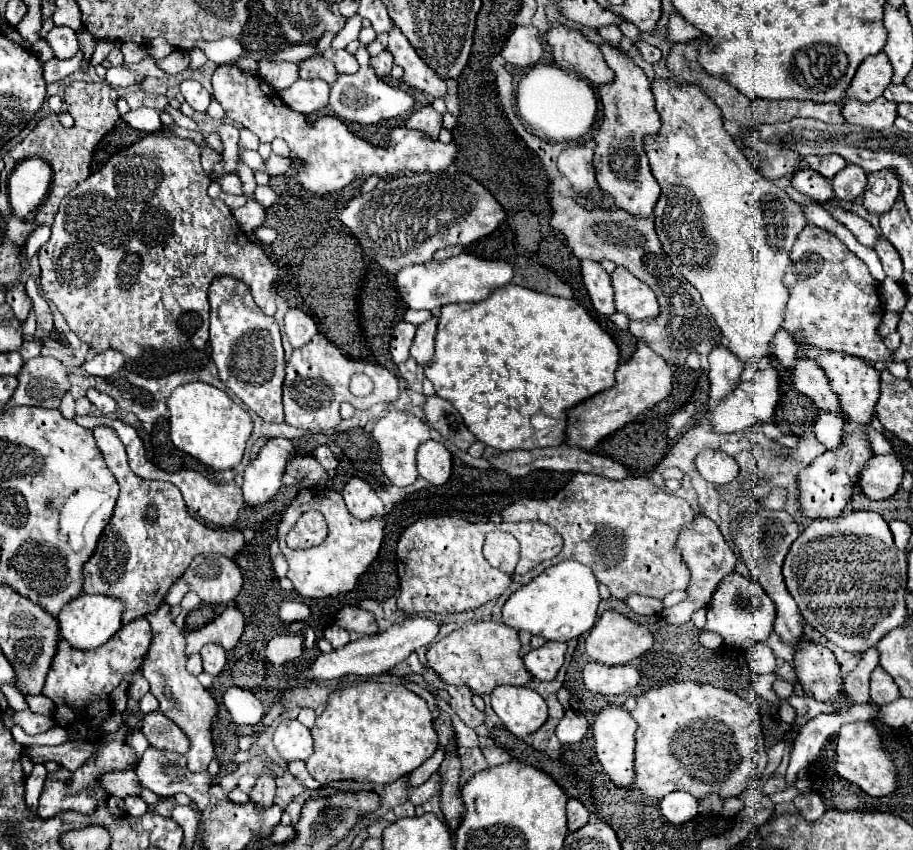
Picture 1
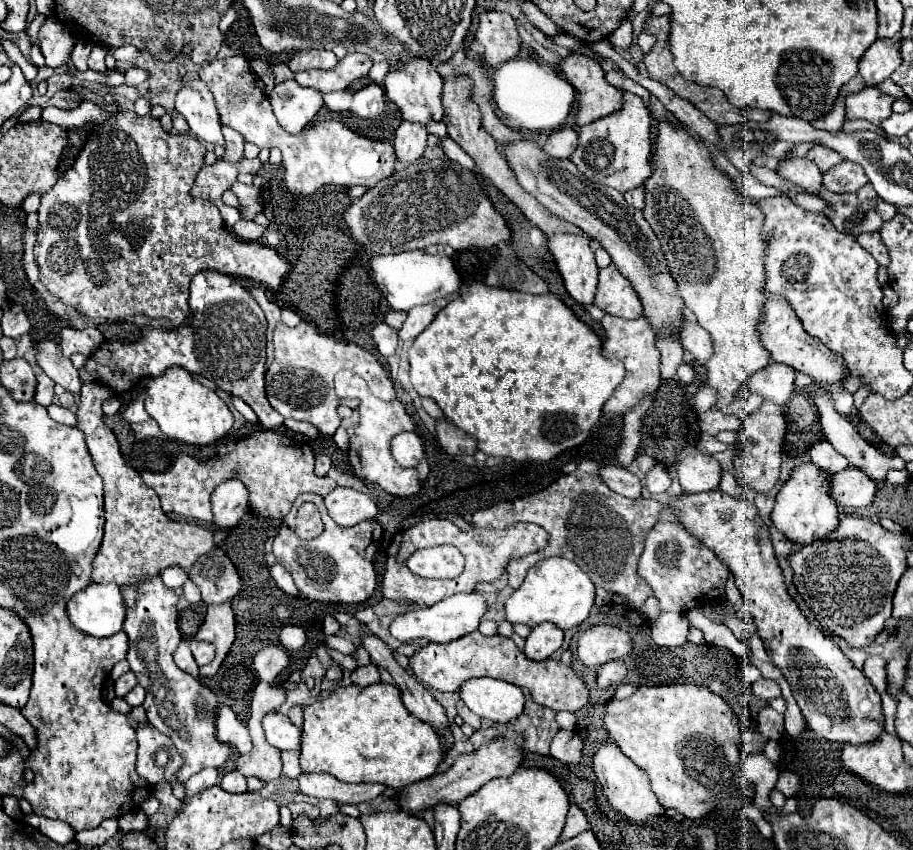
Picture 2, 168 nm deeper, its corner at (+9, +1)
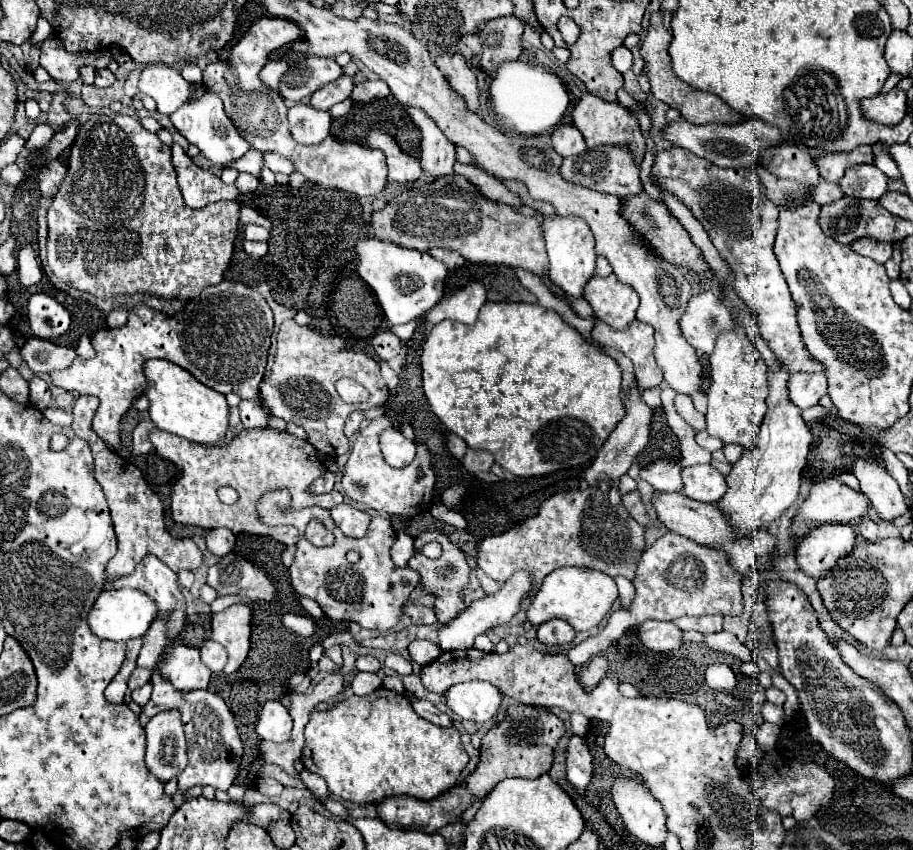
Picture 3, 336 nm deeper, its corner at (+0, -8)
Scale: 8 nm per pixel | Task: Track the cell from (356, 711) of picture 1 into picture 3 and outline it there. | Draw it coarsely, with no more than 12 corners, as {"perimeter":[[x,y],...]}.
{"perimeter":[[378,688],[314,710],[302,762],[356,804],[432,800],[468,754],[456,728]]}

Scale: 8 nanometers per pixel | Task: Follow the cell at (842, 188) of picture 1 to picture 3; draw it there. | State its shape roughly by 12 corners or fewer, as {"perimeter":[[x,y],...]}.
{"perimeter":[[874,164],[846,170],[846,196],[878,200],[890,178]]}

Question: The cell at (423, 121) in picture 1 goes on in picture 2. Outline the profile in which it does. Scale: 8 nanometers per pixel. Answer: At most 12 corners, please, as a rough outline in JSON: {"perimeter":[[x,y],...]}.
{"perimeter":[[403,121],[395,135],[399,161],[415,161],[427,147],[427,129]]}

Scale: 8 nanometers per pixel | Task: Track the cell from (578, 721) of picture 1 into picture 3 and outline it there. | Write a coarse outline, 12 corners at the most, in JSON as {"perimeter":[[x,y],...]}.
{"perimeter":[[574,712],[572,730],[574,734],[584,736],[588,730],[588,720],[584,714]]}

